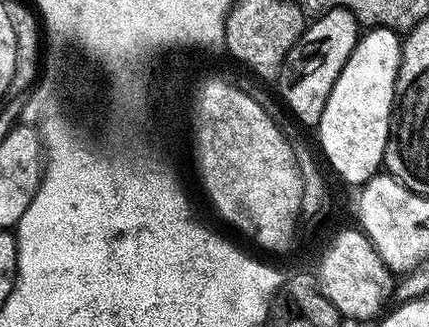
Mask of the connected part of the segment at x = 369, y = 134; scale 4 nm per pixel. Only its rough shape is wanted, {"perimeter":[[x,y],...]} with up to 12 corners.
{"perimeter":[[371,27],[316,134],[346,183],[379,174],[402,39]]}

